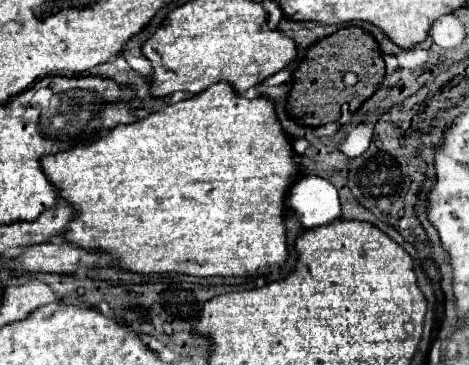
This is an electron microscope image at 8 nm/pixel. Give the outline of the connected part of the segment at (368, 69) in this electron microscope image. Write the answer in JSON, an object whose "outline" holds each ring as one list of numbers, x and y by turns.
{"outline":[[351,25,309,47,305,61,293,73,287,109,301,125,327,125,341,117,343,107,351,113,357,111,381,87,383,77,383,53,381,47,377,47,375,37,369,31]]}

